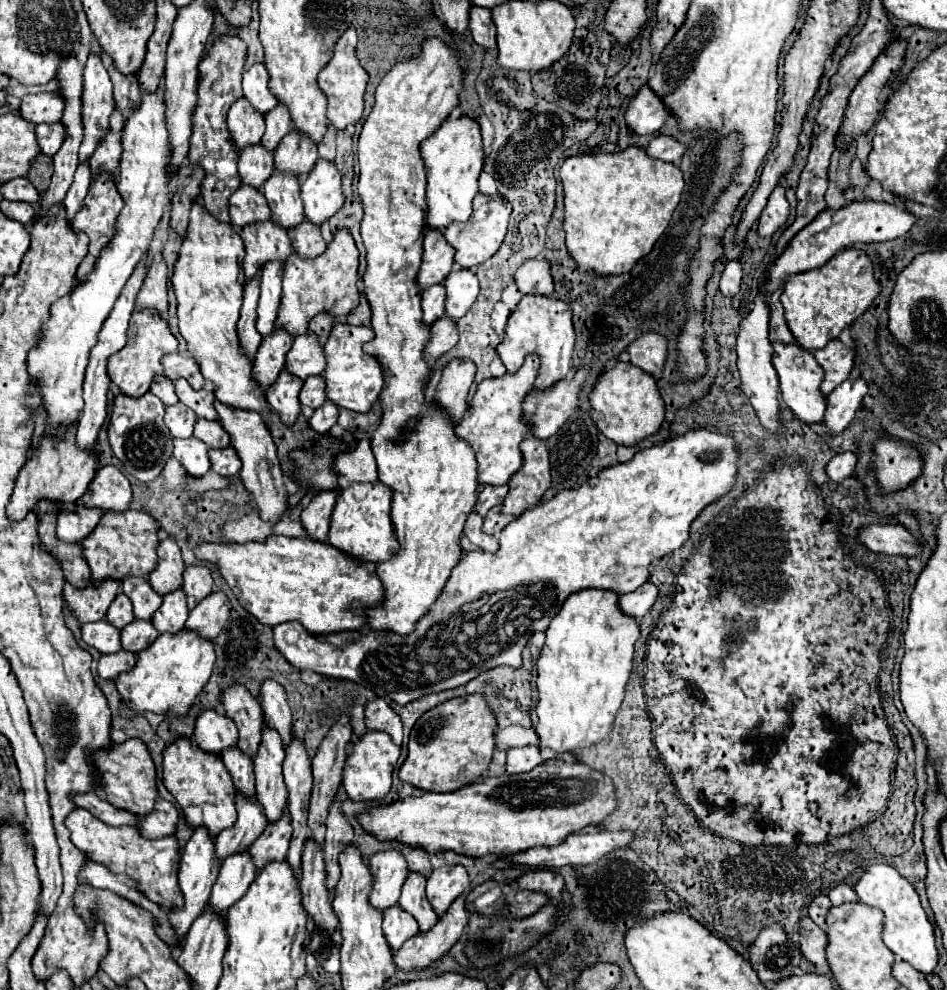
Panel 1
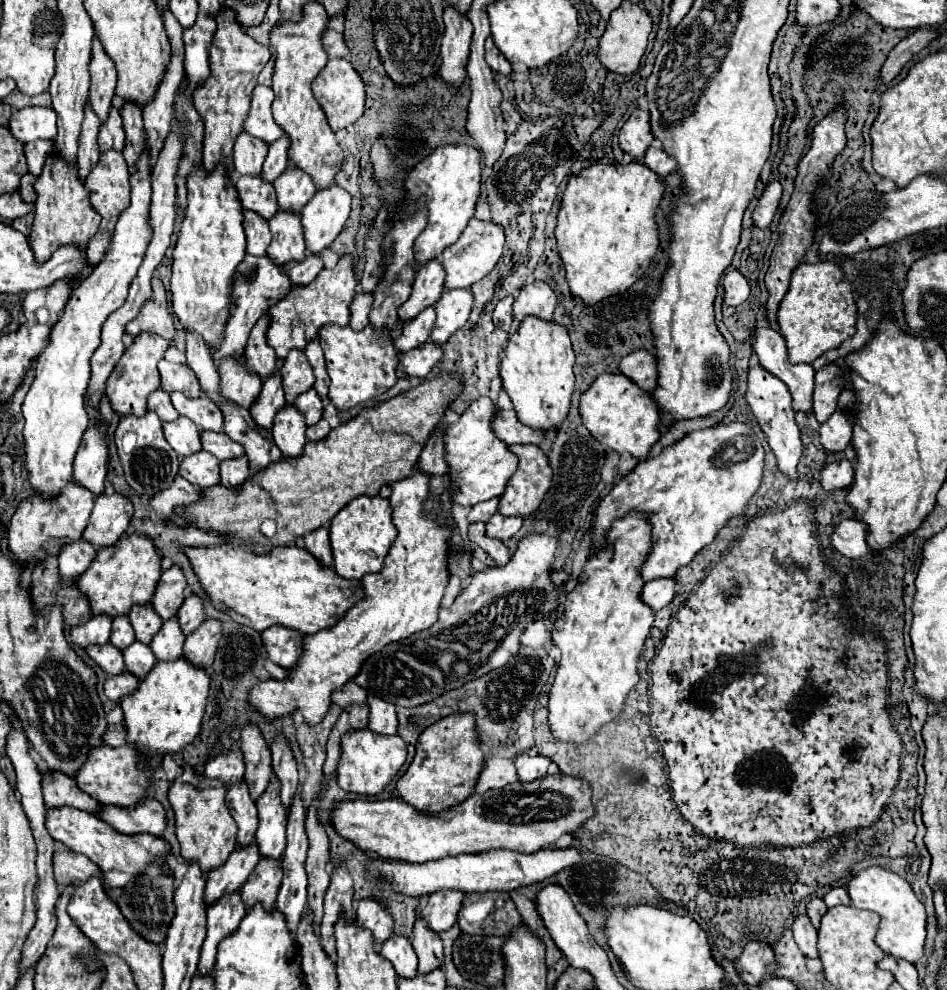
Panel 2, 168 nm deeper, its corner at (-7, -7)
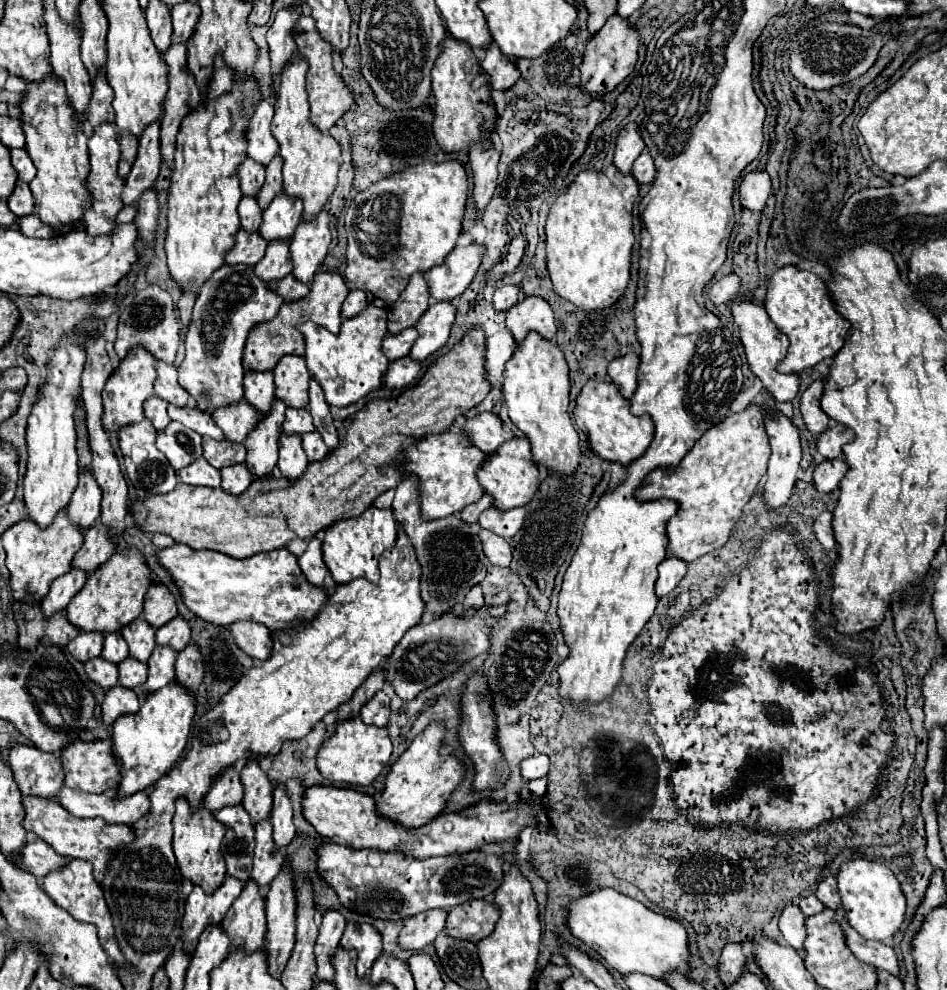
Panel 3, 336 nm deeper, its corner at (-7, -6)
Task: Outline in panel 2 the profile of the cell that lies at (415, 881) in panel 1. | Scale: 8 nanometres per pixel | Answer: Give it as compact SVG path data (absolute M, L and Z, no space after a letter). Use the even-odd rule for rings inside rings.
M421 916L415 922L411 944L419 958L419 974L433 972L433 968L443 966L443 944L435 932L429 932L429 926Z

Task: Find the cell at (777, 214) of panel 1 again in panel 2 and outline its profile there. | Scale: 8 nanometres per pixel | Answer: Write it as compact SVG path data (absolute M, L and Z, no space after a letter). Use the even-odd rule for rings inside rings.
M773 180L771 184L767 184L763 188L763 194L759 196L755 208L753 208L753 222L755 226L759 228L769 228L771 220L773 220L773 214L777 212L777 204L779 204L779 198L781 198L781 184L777 180Z

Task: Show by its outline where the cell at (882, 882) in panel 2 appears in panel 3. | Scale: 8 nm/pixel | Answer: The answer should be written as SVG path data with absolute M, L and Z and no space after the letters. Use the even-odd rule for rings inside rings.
M859 857L841 865L837 885L849 925L865 939L875 939L885 945L893 945L895 933L899 933L901 925L905 923L907 909L907 899L901 891L897 877L885 865Z

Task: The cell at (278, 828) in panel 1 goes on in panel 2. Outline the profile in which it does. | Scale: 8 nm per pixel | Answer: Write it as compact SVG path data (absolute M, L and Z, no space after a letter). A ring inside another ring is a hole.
M263 858L249 880L243 884L241 900L245 900L245 908L251 910L253 906L261 904L265 910L271 910L275 906L275 898L281 886L283 870L281 870L281 860L269 860Z

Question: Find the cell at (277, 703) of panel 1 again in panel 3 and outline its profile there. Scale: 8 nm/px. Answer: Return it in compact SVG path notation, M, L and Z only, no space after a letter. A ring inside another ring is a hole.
M275 785L273 793L273 811L271 811L271 821L273 821L273 839L277 847L285 847L291 843L295 837L295 825L293 825L293 807L291 799L287 793L285 785Z

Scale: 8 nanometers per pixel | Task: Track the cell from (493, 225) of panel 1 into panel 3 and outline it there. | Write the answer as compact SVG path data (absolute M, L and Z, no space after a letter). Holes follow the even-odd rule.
M479 243L455 247L441 265L425 273L431 297L437 301L457 299L473 281L485 251L487 249Z

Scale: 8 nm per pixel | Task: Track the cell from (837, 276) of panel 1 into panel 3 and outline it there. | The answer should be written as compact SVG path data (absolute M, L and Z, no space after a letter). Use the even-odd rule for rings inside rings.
M793 265L781 267L767 287L765 309L771 321L781 333L789 337L789 351L777 371L783 373L801 373L807 367L817 365L825 357L833 357L845 343L849 321L837 311L835 301L829 295L829 289L821 277L811 271L801 271Z

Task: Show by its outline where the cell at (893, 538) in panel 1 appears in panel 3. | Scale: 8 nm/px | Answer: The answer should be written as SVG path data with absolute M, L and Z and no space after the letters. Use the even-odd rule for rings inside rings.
M829 511L821 513L821 515L815 519L813 529L815 529L815 535L817 535L819 543L821 543L827 551L831 551L831 549L837 547L837 541L835 541L835 537L833 537L833 515L831 515Z

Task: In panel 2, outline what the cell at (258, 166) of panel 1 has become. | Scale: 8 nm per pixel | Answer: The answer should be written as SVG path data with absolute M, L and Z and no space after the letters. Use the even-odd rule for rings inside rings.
M241 176L235 186L239 192L241 206L245 210L253 210L265 220L269 220L277 212L275 188L261 176Z

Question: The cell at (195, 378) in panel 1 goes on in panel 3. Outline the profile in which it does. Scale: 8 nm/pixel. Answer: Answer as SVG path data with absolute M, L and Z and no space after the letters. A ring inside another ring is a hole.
M159 361L155 365L157 369L157 381L155 381L155 395L165 399L167 403L173 403L177 407L185 407L189 403L189 393L179 385L179 373L177 367Z

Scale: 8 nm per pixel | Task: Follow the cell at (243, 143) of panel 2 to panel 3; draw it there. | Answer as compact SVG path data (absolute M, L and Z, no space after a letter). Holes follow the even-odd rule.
M245 157L243 163L239 165L239 181L241 181L243 195L255 197L261 189L261 183L265 181L265 165L261 165L251 157Z

